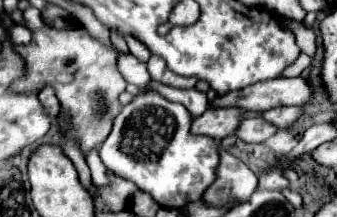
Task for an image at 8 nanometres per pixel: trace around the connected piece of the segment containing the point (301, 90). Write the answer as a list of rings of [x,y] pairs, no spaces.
[[[276,77],[272,81],[260,81],[260,85],[248,85],[250,89],[240,89],[240,93],[226,93],[210,101],[210,107],[240,107],[242,111],[262,113],[272,107],[282,105],[302,105],[310,99],[312,89],[304,77],[284,79]]]

